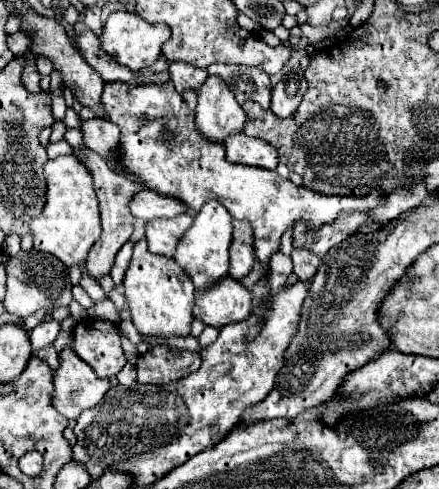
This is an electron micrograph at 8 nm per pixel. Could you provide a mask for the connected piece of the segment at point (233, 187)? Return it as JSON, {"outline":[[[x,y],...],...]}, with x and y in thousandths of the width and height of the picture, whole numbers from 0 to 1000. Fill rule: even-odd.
{"outline":[[[246,168],[232,188],[232,217],[241,241],[273,258],[273,294],[264,303],[269,335],[287,356],[323,364],[342,389],[401,401],[442,429],[456,429],[474,409],[497,409],[528,446],[569,450],[579,466],[579,519],[592,536],[615,532],[615,519],[638,503],[638,483],[670,462],[674,450],[729,466],[733,458],[761,454],[774,438],[838,434],[866,417],[861,393],[847,393],[825,409],[806,401],[733,401],[638,364],[620,348],[515,331],[506,299],[460,290],[460,278],[446,270],[446,209],[437,184],[424,188],[419,200],[396,184],[392,168],[369,176]]]}

